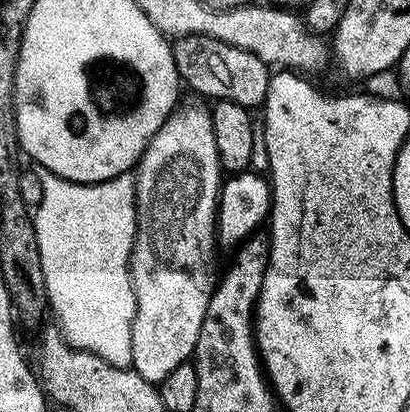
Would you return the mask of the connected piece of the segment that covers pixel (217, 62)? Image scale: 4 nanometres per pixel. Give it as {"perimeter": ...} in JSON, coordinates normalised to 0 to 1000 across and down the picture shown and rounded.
{"perimeter":[[[483,83],[434,92],[420,114],[432,187],[449,206],[454,199],[476,226],[493,228],[507,243],[563,243],[610,262],[644,260],[661,170],[641,146],[632,146],[632,136],[593,126],[593,117],[544,107],[544,97]]]}

